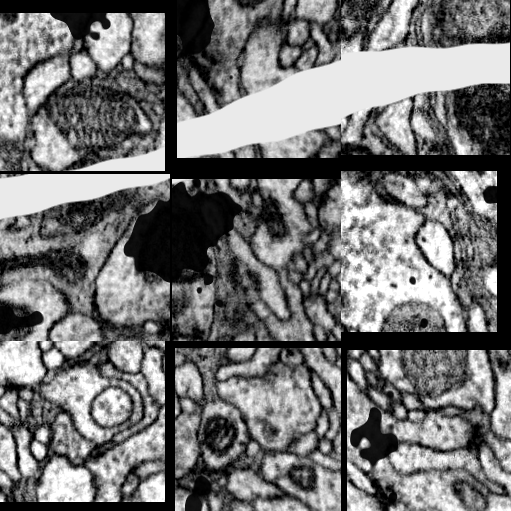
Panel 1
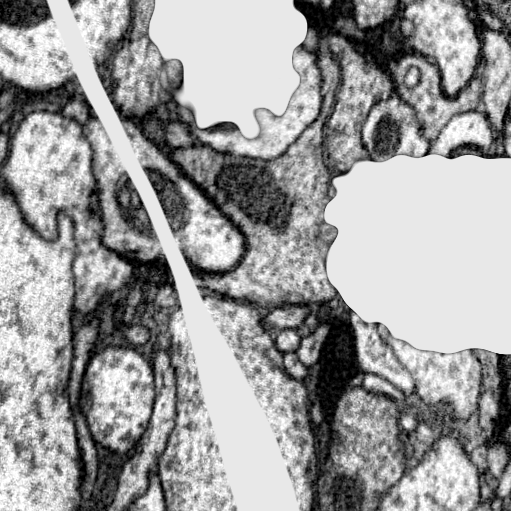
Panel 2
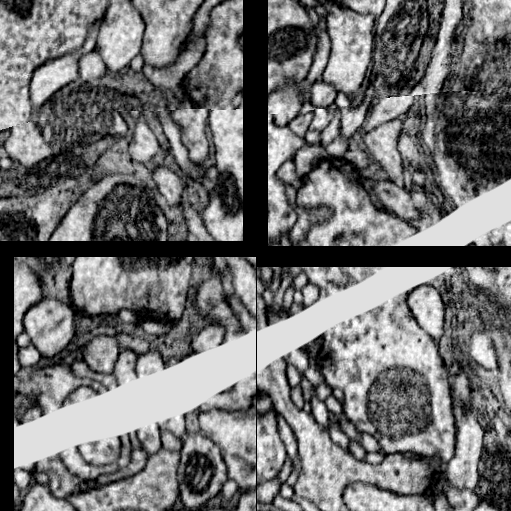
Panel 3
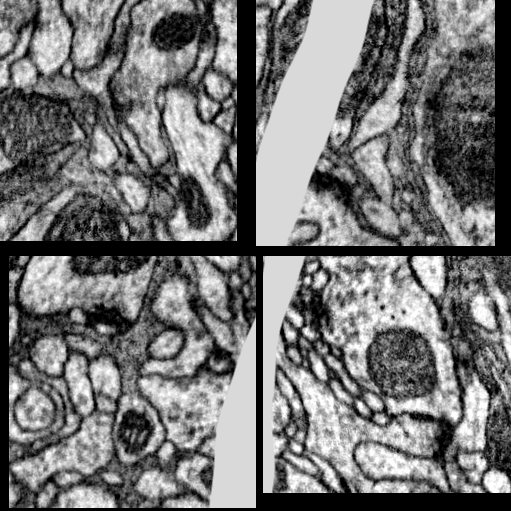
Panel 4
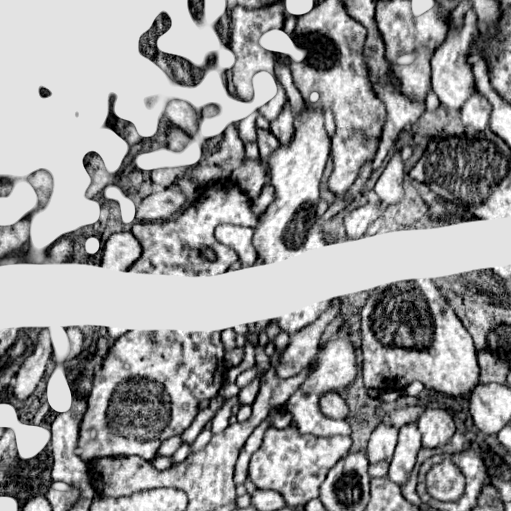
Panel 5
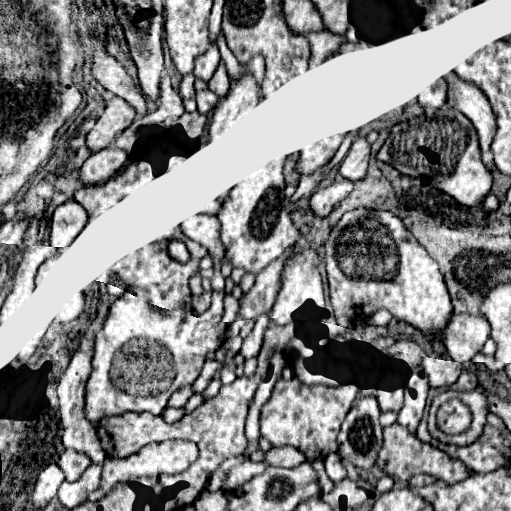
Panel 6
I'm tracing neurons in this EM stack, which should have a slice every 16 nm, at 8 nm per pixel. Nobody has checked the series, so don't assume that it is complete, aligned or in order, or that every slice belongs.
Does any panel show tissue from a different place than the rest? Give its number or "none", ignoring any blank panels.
2

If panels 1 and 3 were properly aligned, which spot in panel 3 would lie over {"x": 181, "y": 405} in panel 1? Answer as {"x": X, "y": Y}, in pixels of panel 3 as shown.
{"x": 162, "y": 437}

